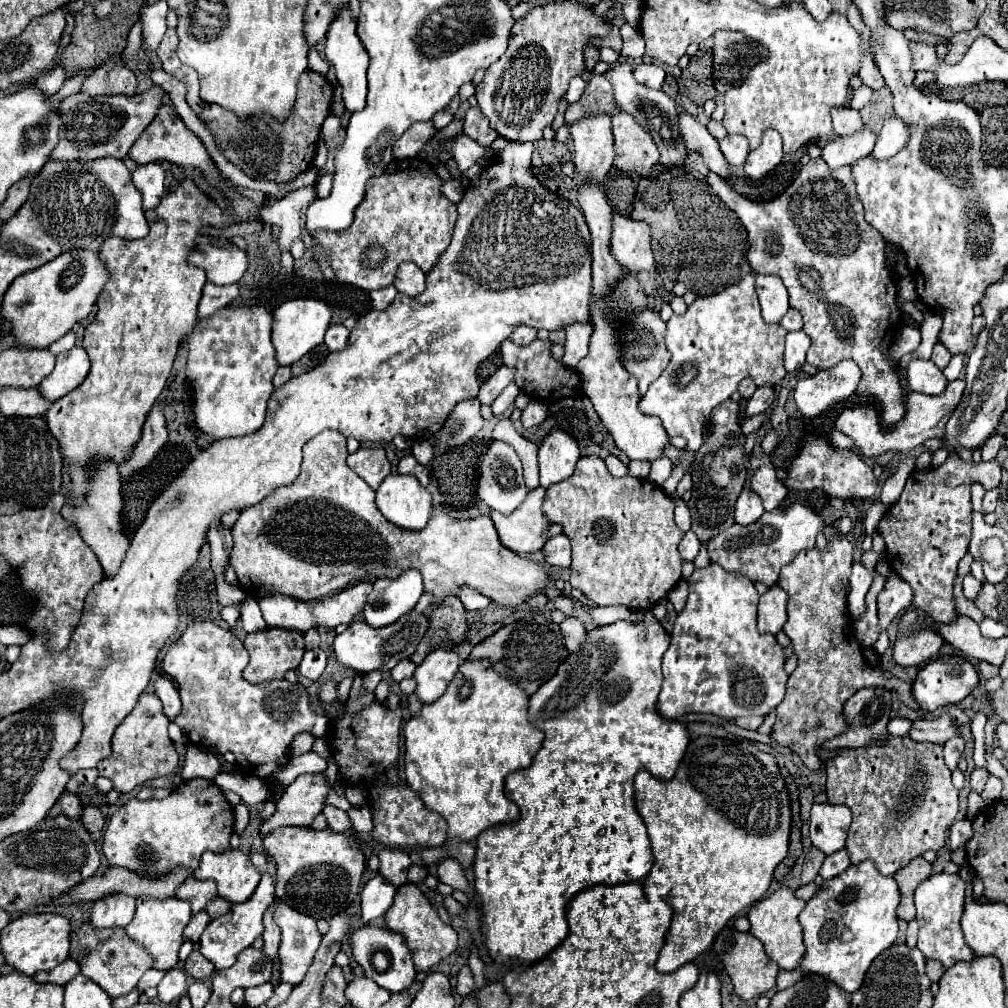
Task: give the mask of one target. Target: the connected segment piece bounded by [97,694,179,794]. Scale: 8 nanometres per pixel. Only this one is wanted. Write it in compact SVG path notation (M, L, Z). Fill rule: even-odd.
M143 694L131 714L115 730L111 756L97 764L99 776L109 778L113 782L113 788L121 794L127 794L153 778L179 776L179 754L167 734L167 726L169 718L163 714L159 698L155 694Z

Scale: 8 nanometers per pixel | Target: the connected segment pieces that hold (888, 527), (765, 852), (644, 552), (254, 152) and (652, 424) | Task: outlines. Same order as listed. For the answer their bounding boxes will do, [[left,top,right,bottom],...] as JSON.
[[879,456,1001,622],[635,736,791,972],[543,456,685,610],[199,70,333,182],[575,274,669,464]]

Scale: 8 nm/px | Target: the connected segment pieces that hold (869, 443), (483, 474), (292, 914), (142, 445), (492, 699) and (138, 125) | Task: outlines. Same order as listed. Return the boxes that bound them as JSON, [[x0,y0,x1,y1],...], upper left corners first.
[[833,380,965,458],[479,440,529,514],[273,902,321,986],[119,406,167,482],[405,662,543,842],[51,86,167,160]]

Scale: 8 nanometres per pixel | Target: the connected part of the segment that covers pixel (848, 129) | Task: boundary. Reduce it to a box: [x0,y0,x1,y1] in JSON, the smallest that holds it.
[831,108,865,136]

